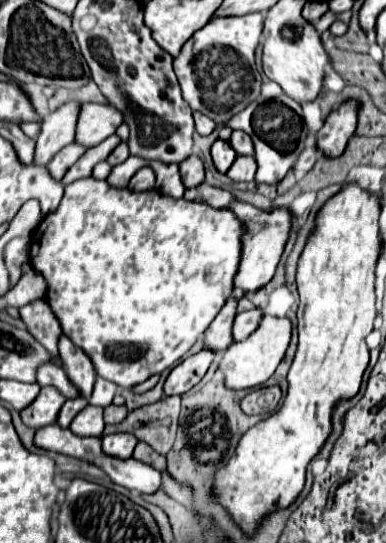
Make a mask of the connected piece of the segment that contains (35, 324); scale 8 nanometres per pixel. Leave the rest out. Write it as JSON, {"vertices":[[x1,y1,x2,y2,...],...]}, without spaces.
{"vertices":[[38,299,38,301,32,301,24,307,20,307,20,317,22,317,28,333,32,333,32,337,40,345,44,345,44,349,56,361,58,359,58,339,62,335,62,329,60,329,60,323,56,321,52,309,46,305,46,301]]}

